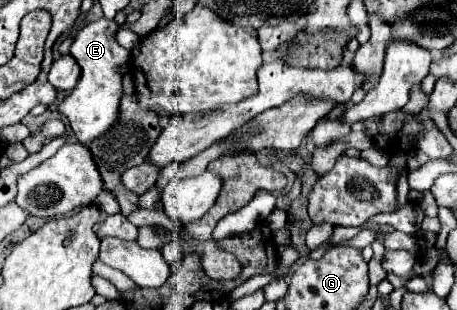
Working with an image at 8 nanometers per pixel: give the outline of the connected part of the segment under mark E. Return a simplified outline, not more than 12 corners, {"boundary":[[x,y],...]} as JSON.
{"boundary":[[117,24],[81,28],[69,54],[81,68],[57,106],[81,144],[119,118]]}

